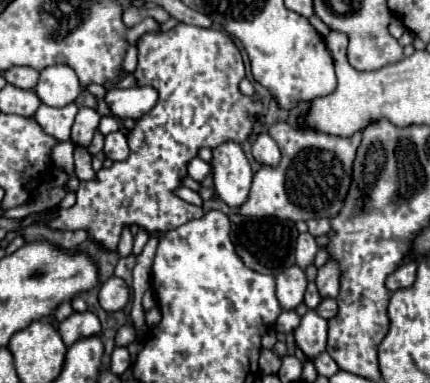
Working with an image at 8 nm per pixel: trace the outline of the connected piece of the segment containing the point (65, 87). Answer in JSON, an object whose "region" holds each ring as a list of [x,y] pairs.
{"region":[[[53,65],[41,71],[35,93],[49,107],[65,107],[79,97],[81,83],[71,67]]]}

